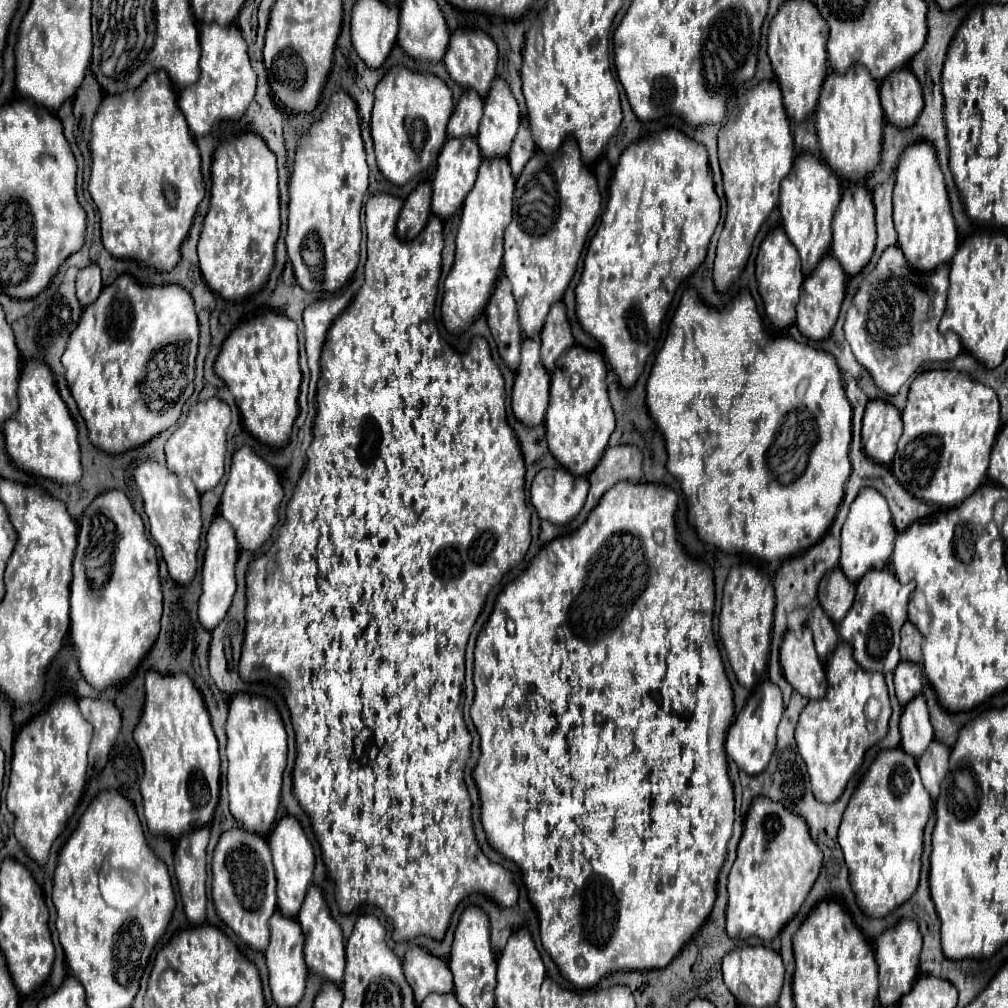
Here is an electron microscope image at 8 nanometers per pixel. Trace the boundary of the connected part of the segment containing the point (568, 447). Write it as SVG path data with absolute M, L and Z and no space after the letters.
M579 344L569 348L551 376L551 400L545 416L547 442L553 456L573 476L587 476L601 460L615 430L615 414L607 392L607 366L599 352Z

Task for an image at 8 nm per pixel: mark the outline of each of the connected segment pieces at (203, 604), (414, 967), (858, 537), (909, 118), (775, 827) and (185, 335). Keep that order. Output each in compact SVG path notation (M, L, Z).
M217 516L207 532L207 550L205 550L205 564L203 564L203 594L199 598L199 620L203 628L213 630L227 614L233 594L235 594L235 562L239 550L235 548L235 532L227 520Z
M413 948L407 952L403 970L405 970L407 982L415 992L417 1004L421 1004L433 992L435 994L453 992L453 976L449 966L421 948Z
M863 488L849 508L847 520L841 528L841 568L851 582L859 582L871 568L885 568L893 552L893 540L897 530L891 520L891 512L885 496L875 488Z
M901 68L895 76L887 76L879 88L881 104L889 124L909 128L915 124L923 110L921 84L909 68Z
M755 798L737 848L737 860L727 878L729 938L759 936L773 940L799 912L821 870L823 852L809 834L807 822L769 798Z
M125 274L119 276L115 280L115 288L113 284L105 286L99 294L99 298L85 308L75 332L71 332L65 354L63 354L63 366L65 366L65 380L69 384L69 390L79 406L79 412L87 424L89 430L89 440L95 448L107 452L107 454L123 454L131 448L137 448L145 442L149 442L151 438L155 438L157 434L161 434L163 430L171 428L183 410L183 404L187 402L187 398L193 394L193 376L195 376L195 356L197 356L197 342L199 342L199 322L197 322L197 314L195 314L195 304L191 294L177 284L169 284L169 286L141 286L133 276Z

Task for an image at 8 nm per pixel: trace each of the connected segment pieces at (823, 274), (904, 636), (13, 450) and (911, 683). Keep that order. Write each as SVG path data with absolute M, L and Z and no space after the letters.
M829 254L827 260L823 260L823 264L819 264L819 268L815 268L815 272L811 272L811 276L807 276L801 286L801 298L797 304L797 320L795 320L801 334L809 336L811 340L823 340L831 334L841 310L841 302L845 298L845 284L847 276L843 268Z
M905 622L903 628L901 628L901 646L899 646L899 650L901 650L903 660L921 656L921 636L919 636L919 630L911 622Z
M27 360L19 380L19 410L15 414L15 422L5 424L5 444L11 460L25 472L33 472L37 476L61 482L75 484L83 476L81 470L81 452L77 442L77 428L69 416L65 402L55 388L51 370L47 364L39 364L39 360Z
M899 662L899 666L895 668L895 694L901 706L907 706L907 702L921 692L921 686L923 686L921 666L911 662Z

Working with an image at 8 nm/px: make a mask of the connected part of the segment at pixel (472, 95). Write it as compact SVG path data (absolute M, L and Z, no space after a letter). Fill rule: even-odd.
M475 90L463 92L459 104L455 106L449 124L447 124L447 134L451 138L461 138L461 136L477 136L477 126L483 114L483 100Z

